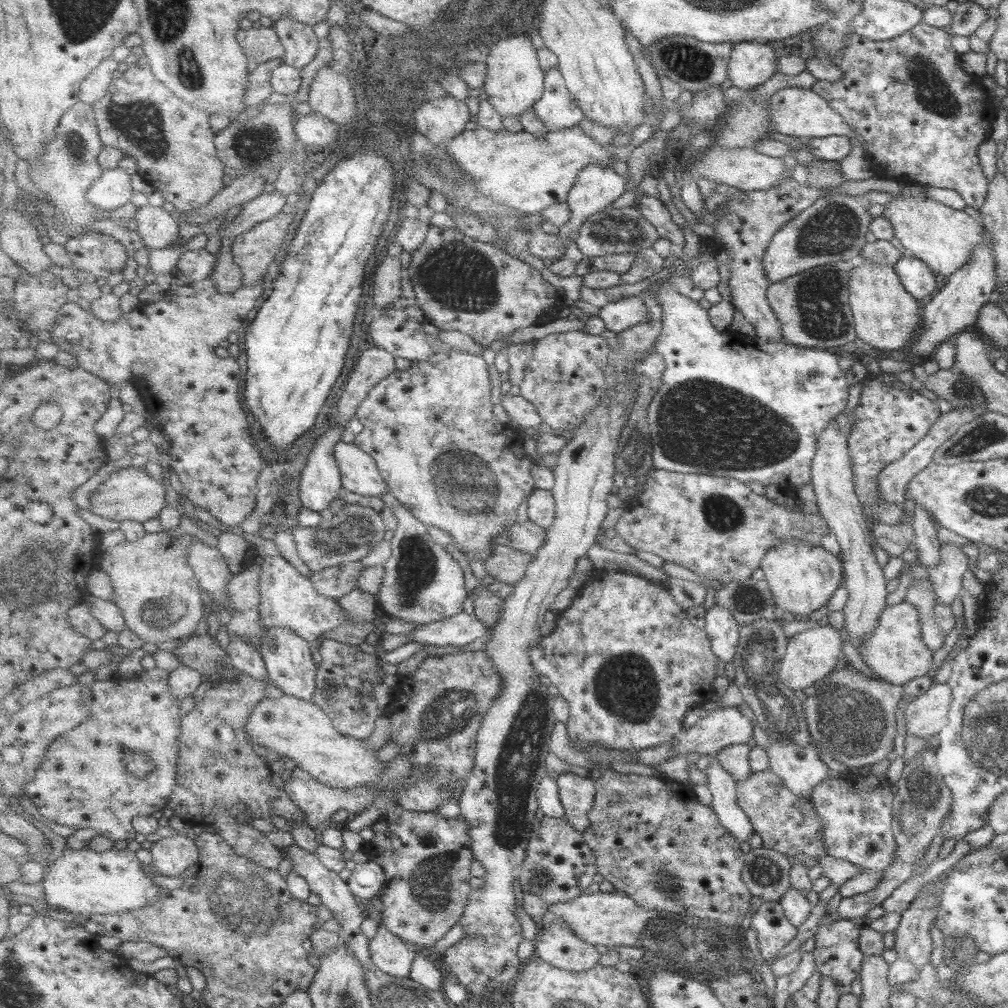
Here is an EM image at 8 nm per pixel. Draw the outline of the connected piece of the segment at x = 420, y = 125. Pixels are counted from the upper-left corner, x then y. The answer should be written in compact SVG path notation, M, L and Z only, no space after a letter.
M431 95L414 111L416 129L436 145L465 132L467 122L474 120L467 104L451 95L436 99Z

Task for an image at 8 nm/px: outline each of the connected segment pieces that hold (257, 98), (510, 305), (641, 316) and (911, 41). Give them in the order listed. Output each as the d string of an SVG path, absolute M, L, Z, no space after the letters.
M275 59L256 66L248 76L248 89L244 96L244 102L250 107L256 107L263 104L274 90L270 83L272 72L278 66L281 66L284 59Z
M430 225L425 242L412 254L406 272L413 284L416 304L424 311L426 321L435 324L441 331L459 330L469 334L484 346L519 329L557 320L557 312L569 305L555 286L544 278L544 271L505 254L503 249L492 246L491 242L470 238L456 228Z
M641 295L621 297L607 303L597 315L606 322L606 328L623 332L650 320L650 312Z
M922 22L892 40L868 40L853 33L851 36L847 36L845 48L841 50L839 56L832 58L832 63L841 69L841 78L838 81L816 80L810 89L815 94L818 94L822 100L825 100L825 104L827 104L829 109L843 118L843 124L847 124L851 132L855 132L857 136L863 138L865 142L863 149L866 149L864 154L870 164L873 165L875 172L879 172L883 176L889 176L889 178L895 178L898 184L904 184L906 181L913 180L913 182L918 182L922 186L950 188L961 196L966 206L971 206L974 209L978 209L983 204L986 197L988 180L983 176L976 152L978 146L989 137L991 121L995 115L995 110L989 104L985 104L985 96L987 94L976 88L979 85L979 78L965 72L958 65L958 55L951 47L951 35L949 33Z

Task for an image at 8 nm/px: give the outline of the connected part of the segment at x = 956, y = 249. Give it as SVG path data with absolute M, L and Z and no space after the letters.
M893 196L883 206L885 207L883 207L881 216L892 224L894 237L902 244L905 252L909 256L924 262L934 275L941 274L941 276L947 277L952 275L953 272L959 270L967 262L971 251L982 241L982 232L984 230L979 220L976 221L964 211L950 208L931 198Z

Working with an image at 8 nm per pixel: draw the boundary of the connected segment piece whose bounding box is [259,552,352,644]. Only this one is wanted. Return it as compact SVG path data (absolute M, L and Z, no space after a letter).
M276 552L267 555L261 563L261 591L260 613L264 628L272 626L292 628L301 638L314 644L323 639L324 632L329 632L352 619L339 604L339 600L327 598L313 585L311 577L302 574L283 555Z

